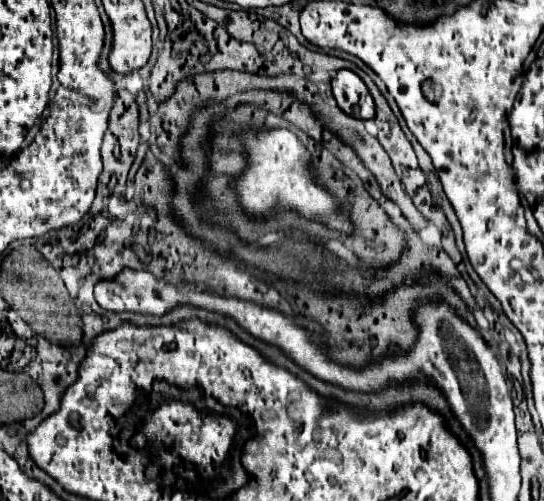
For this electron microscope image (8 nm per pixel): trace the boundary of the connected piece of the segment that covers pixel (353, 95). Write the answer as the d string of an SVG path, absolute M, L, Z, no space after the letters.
M338 70L332 80L332 92L342 112L352 118L372 120L376 116L374 100L366 84L352 70Z

